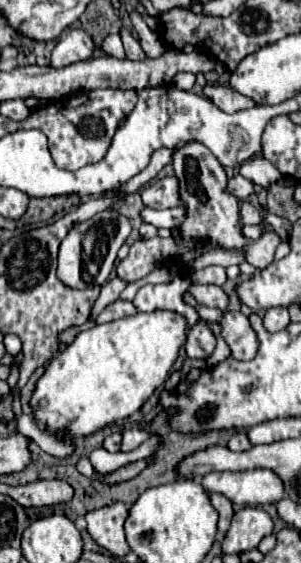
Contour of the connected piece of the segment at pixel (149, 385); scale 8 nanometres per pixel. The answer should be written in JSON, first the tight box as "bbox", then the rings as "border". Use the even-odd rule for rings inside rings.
{"bbox":[29,310,185,440],"border":[[[155,310],[151,314],[137,312],[135,316],[97,324],[91,330],[79,332],[69,346],[65,346],[57,352],[55,358],[51,358],[43,376],[35,384],[29,400],[35,422],[41,422],[45,426],[45,432],[51,436],[65,432],[63,440],[77,440],[131,416],[143,406],[143,402],[155,392],[155,388],[165,382],[175,364],[179,348],[185,344],[185,338],[185,320],[169,310]]]}

